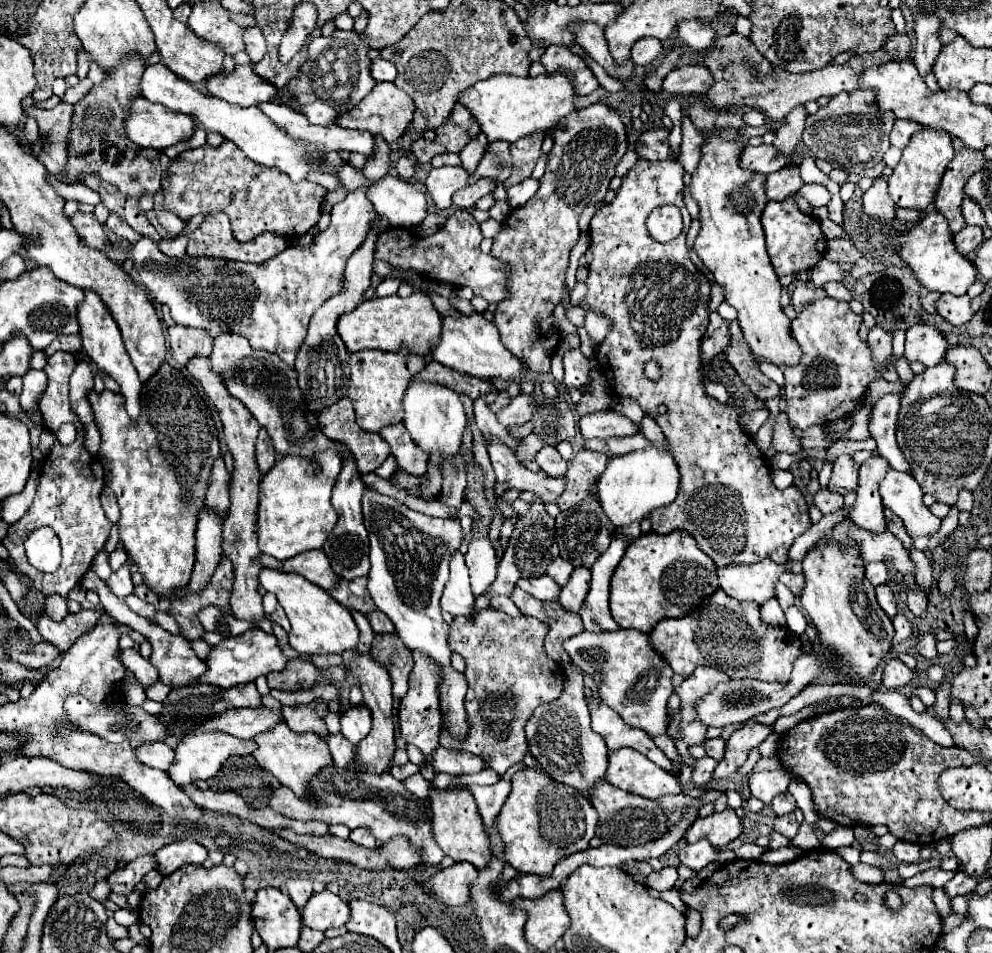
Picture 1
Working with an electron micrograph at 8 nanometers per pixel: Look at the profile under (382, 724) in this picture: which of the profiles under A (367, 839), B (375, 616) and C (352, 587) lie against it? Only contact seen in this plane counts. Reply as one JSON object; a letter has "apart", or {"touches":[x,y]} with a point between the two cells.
{"A":"apart","B":{"touches":[369,623]},"C":{"touches":[357,611]}}

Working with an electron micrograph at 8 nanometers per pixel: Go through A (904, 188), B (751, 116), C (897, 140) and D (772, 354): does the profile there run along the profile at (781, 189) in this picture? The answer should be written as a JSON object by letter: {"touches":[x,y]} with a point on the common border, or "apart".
{"A":"apart","B":"apart","C":"apart","D":{"touches":[764,189]}}

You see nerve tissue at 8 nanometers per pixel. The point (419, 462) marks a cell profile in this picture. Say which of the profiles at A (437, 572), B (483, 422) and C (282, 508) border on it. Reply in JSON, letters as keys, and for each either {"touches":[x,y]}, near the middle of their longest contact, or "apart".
{"A":"apart","B":"apart","C":"apart"}

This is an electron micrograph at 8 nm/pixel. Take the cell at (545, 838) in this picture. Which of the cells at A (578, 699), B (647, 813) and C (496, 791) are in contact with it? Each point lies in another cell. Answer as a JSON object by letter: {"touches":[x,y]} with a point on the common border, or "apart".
{"A":{"touches":[562,783]},"B":{"touches":[596,812]},"C":{"touches":[505,800]}}

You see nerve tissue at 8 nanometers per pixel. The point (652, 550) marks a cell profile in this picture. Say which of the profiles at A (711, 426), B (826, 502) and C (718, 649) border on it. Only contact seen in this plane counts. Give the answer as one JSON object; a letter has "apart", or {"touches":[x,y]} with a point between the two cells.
{"A":{"touches":[693,539]},"B":"apart","C":{"touches":[684,615]}}

